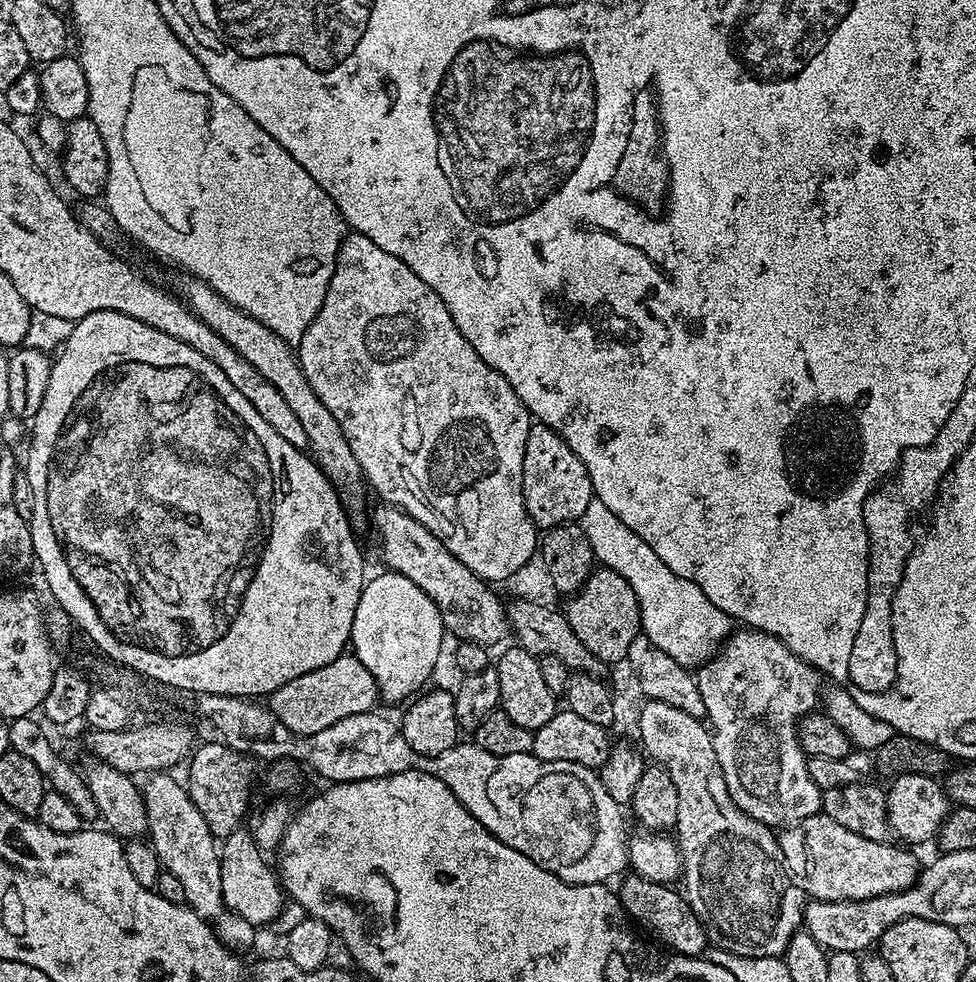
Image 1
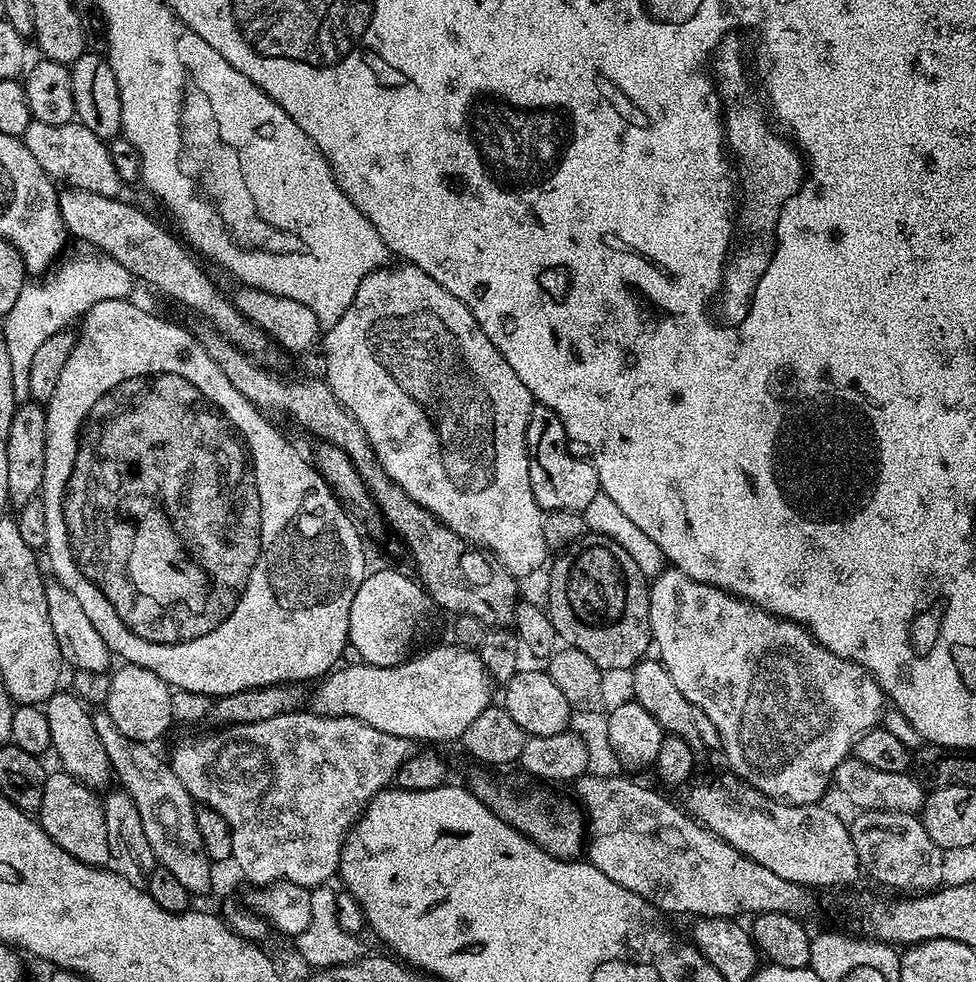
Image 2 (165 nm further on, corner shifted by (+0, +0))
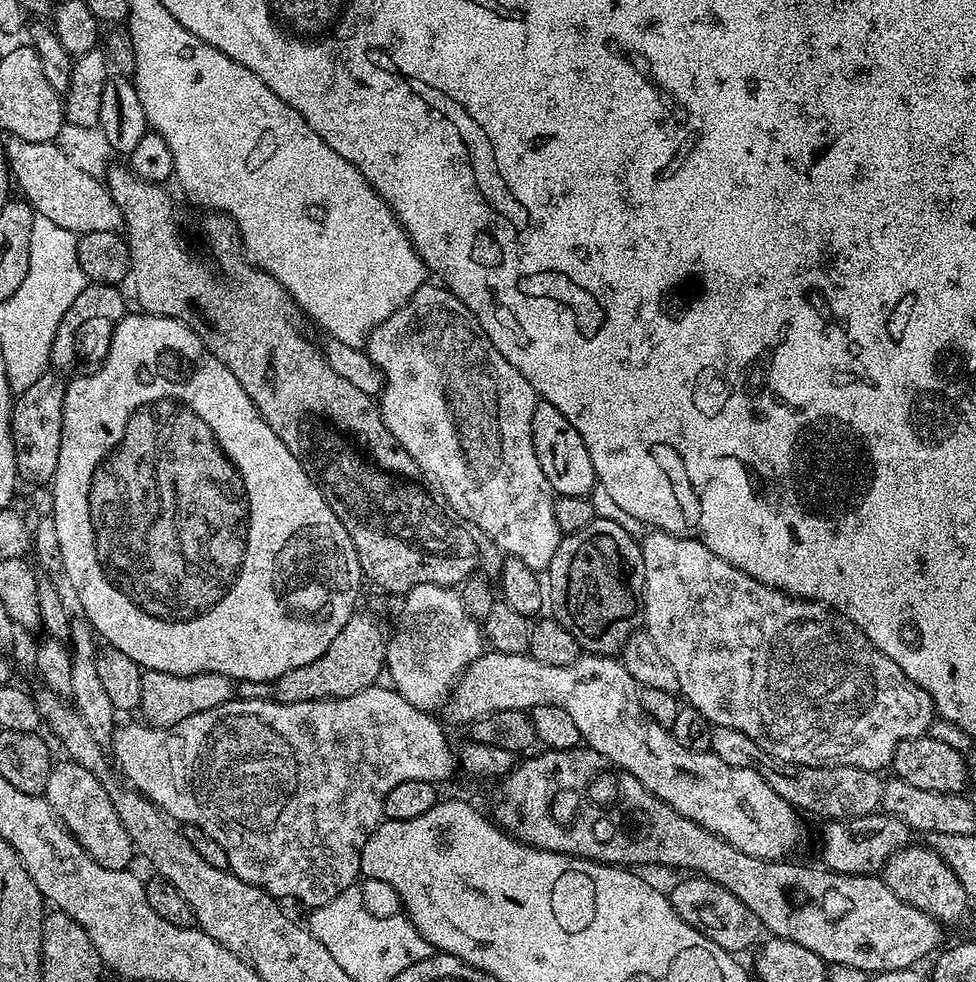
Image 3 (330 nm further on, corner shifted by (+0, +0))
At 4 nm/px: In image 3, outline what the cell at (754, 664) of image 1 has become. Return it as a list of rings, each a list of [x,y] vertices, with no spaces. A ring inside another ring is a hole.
[[[652,530],[640,540],[640,549],[644,559],[644,618],[646,631],[658,645],[658,651],[670,666],[674,666],[674,675],[678,677],[679,695],[694,709],[702,710],[709,724],[721,724],[730,730],[738,730],[746,734],[746,738],[754,738],[766,754],[778,758],[782,762],[798,762],[806,766],[858,766],[862,770],[880,772],[887,769],[894,758],[894,750],[898,742],[906,742],[906,738],[918,738],[927,733],[934,719],[934,709],[930,694],[922,690],[891,658],[886,658],[854,622],[850,622],[834,609],[818,604],[814,600],[799,600],[789,596],[787,592],[779,592],[776,588],[766,586],[754,578],[750,578],[742,570],[730,566],[714,550],[710,550],[701,540],[691,540],[689,536],[675,536],[669,532]]]

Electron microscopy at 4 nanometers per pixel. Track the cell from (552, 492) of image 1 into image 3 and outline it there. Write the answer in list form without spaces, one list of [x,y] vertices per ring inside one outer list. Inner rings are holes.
[[[537,399],[532,419],[532,441],[534,454],[538,454],[538,466],[542,466],[542,474],[546,474],[546,482],[550,482],[556,496],[588,496],[597,487],[590,450],[586,450],[586,442],[582,442],[578,430],[566,422],[566,414],[562,414],[558,406]]]

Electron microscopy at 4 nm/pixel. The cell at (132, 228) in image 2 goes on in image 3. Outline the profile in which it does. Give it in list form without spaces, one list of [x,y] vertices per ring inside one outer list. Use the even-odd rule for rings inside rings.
[[[15,138],[7,141],[6,155],[10,176],[20,187],[19,195],[32,205],[37,217],[45,216],[51,226],[62,226],[77,234],[96,231],[119,233],[124,228],[124,219],[119,206],[114,202],[107,183],[98,177],[91,177],[59,148],[56,142],[26,142]]]

